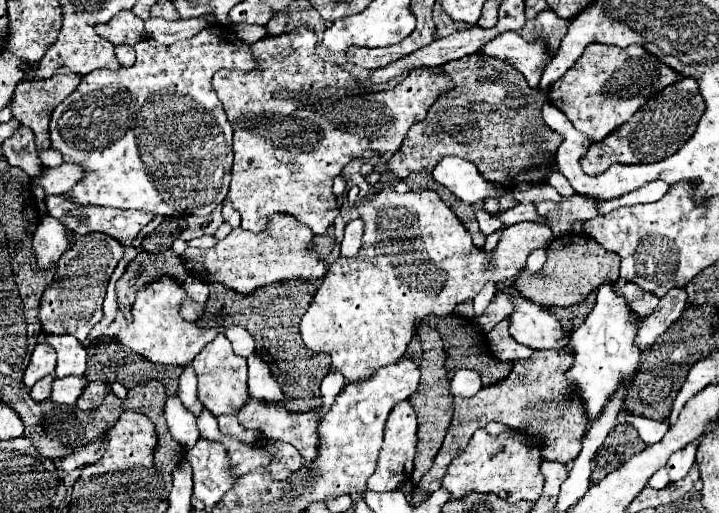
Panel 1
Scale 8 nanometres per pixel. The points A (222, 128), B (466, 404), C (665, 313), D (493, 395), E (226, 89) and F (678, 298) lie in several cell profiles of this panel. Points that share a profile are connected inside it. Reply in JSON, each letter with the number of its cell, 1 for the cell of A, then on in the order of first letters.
{"A":1,"B":2,"C":3,"D":2,"E":4,"F":3}

